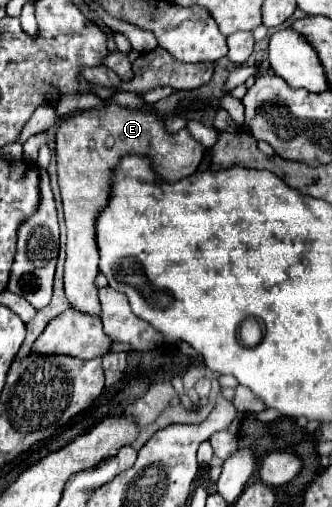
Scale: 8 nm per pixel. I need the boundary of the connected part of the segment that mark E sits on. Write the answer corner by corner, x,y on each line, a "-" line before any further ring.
107,99
101,107
75,111
59,123
55,133
55,157
61,201
67,223
67,259
65,259
65,293
69,303
83,313
99,315
99,297
95,277
99,273
99,251
95,243
95,215
105,207
109,197
111,167
125,153
151,155
155,171
167,181
183,179
197,171
205,147
189,135
187,129
167,133
163,119
149,105
121,107

